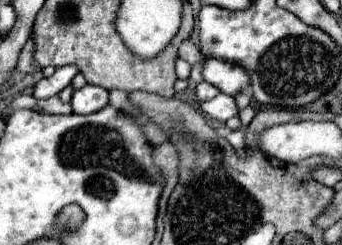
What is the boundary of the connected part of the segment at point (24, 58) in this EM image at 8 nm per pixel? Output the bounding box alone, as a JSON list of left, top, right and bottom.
[16,37,40,75]

